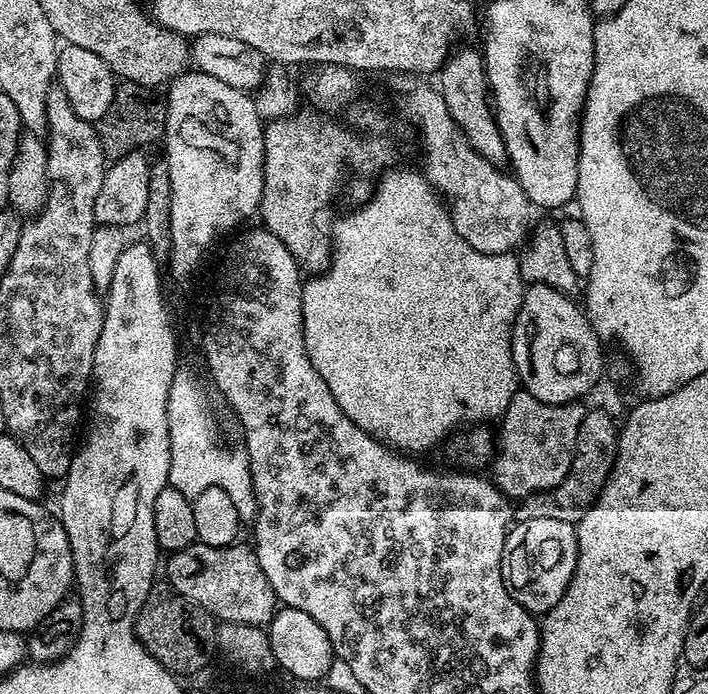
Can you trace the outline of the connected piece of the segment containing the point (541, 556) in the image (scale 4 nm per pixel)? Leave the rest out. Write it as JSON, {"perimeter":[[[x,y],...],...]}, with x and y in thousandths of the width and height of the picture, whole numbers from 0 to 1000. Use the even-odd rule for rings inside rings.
{"perimeter":[[[782,746],[733,751],[719,762],[712,778],[710,841],[722,860],[751,886],[767,888],[792,865],[814,813],[814,762],[802,752],[784,751]]]}

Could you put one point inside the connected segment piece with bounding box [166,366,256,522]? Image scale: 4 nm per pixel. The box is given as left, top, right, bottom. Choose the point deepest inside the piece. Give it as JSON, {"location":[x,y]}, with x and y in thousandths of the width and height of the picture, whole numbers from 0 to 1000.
{"location":[280,666]}

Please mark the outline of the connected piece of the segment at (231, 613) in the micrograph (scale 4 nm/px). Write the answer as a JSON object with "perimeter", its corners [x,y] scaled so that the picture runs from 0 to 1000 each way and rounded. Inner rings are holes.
{"perimeter":[[[278,780],[236,807],[236,840],[244,852],[291,879],[312,898],[377,903],[393,880],[393,866],[376,827],[364,814],[360,794],[350,785],[299,788]]]}

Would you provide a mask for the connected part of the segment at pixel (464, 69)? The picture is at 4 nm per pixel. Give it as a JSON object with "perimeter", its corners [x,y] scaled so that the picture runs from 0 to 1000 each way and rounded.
{"perimeter":[[[645,68],[629,86],[619,105],[619,125],[636,159],[636,170],[647,179],[664,210],[692,235],[706,239],[718,229],[715,205],[706,192],[696,151],[692,148],[689,114],[684,105],[684,82],[667,69]]]}

